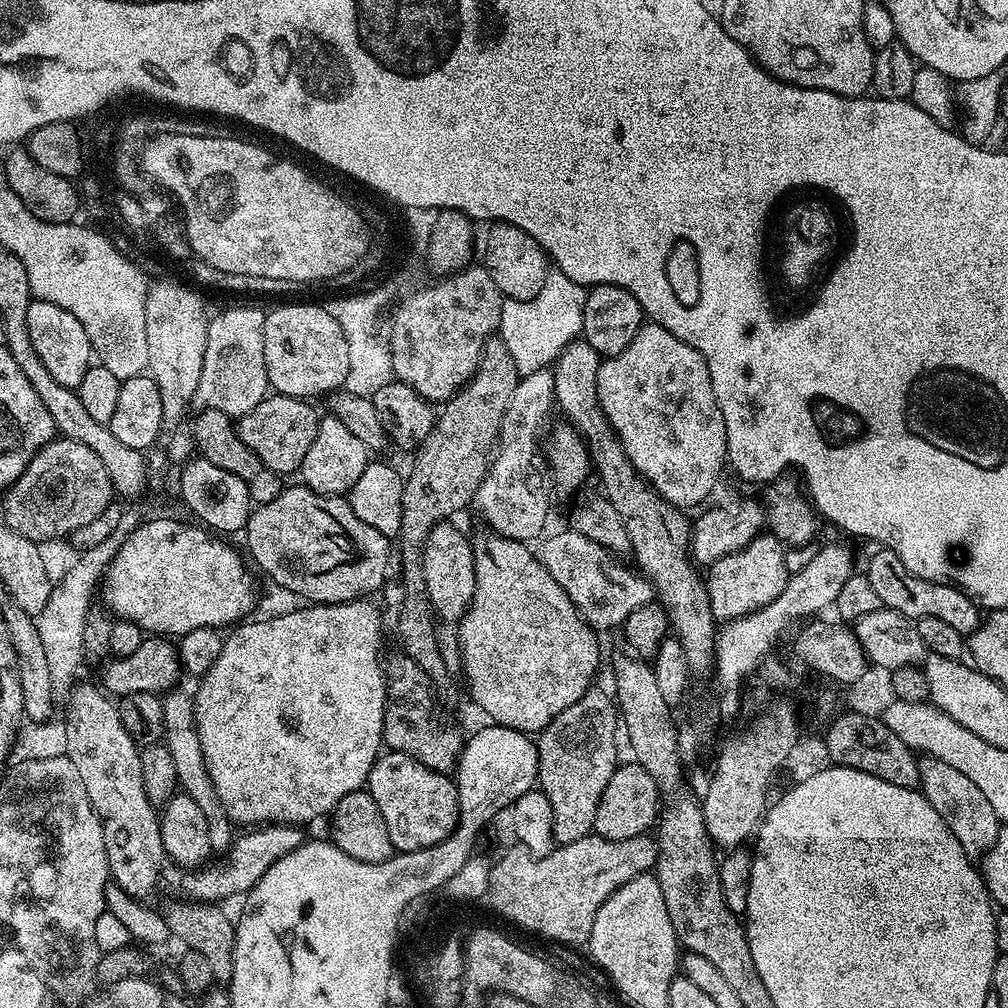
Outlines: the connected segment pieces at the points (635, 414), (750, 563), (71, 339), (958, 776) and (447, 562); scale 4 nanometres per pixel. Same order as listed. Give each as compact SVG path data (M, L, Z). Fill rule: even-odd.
M651 322L641 324L638 334L634 334L634 342L630 342L622 354L601 359L598 398L636 472L655 492L662 494L666 502L689 510L715 490L728 458L726 422L714 394L708 364L694 346L682 342L682 338L674 338L674 334L662 326Z
M761 534L742 550L726 554L714 562L706 572L712 617L718 622L736 620L774 602L789 580L790 568L784 552L785 545L781 544L778 537Z
M33 299L26 310L26 330L30 330L30 342L42 360L42 366L50 370L50 378L74 390L82 382L86 370L94 363L92 340L86 334L86 326L82 326L82 322L78 322L70 310L54 306L54 302Z
M924 758L919 761L920 782L919 791L924 793L926 802L942 814L942 822L950 826L950 834L962 842L962 850L966 850L973 858L983 857L985 852L994 846L994 838L998 838L1002 821L994 814L990 802L982 795L982 790L966 778L966 774L954 770L954 766L946 766L946 762L938 762L931 758Z
M452 522L439 524L430 532L430 538L428 538L424 543L424 573L426 574L426 590L428 591L428 599L432 601L432 609L435 612L435 615L439 617L443 623L451 625L455 625L462 617L464 617L464 615L467 614L470 602L474 598L474 586L476 585L474 582L474 554L472 553L471 539L469 539L467 535L464 537L463 530L455 528L454 525L455 523Z

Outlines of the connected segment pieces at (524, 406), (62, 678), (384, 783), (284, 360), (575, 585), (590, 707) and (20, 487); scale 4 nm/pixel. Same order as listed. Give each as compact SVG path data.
M551 367L543 368L542 370L536 370L534 374L529 376L521 376L518 386L514 386L514 398L510 398L510 406L506 406L506 414L502 418L502 426L500 427L500 443L497 447L495 456L492 457L492 465L490 470L486 474L486 478L482 482L482 486L476 491L476 498L474 501L474 509L489 524L491 531L498 536L505 536L506 538L514 538L515 540L523 540L525 542L532 542L535 536L543 537L545 535L544 527L548 524L548 496L540 489L540 484L536 481L536 476L532 473L532 463L536 460L536 447L541 447L542 437L549 431L550 423L548 419L551 418L552 412L556 408L556 394L555 394L555 374Z
M100 543L83 549L64 576L55 581L46 606L36 617L38 634L49 663L50 682L57 697L67 697L72 685L77 683L76 674L84 664L86 614L93 605L94 590L97 591L115 552L115 549L104 548Z
M385 751L376 757L368 775L366 790L385 818L390 842L400 854L421 852L448 838L460 823L456 782L451 775L422 766L410 754Z
M284 302L281 308L269 311L265 318L265 368L268 383L273 393L282 396L296 396L308 400L312 396L327 397L329 394L345 387L344 379L349 379L350 347L341 326L330 318L323 306L300 304L304 302Z
M571 530L550 536L538 548L540 561L546 570L550 570L554 582L566 590L570 602L574 602L580 611L580 617L597 633L605 634L611 628L619 629L626 618L634 614L634 610L642 610L642 606L653 603L654 587L648 576L641 574L635 567L627 568L623 559L598 546L598 542Z
M589 688L574 706L566 706L554 722L539 732L536 740L538 788L549 799L553 811L553 838L557 845L578 842L578 838L593 835L592 823L598 810L598 798L618 767L618 709L613 697L599 692L598 688Z
M57 438L50 441L45 448L40 448L38 454L26 466L26 470L8 487L8 492L2 497L2 504L4 504L4 520L2 520L2 524L3 527L22 534L22 538L30 538L37 542L60 540L63 536L65 539L71 537L74 530L82 530L82 526L87 526L89 522L94 522L94 518L98 518L98 514L105 512L109 504L113 503L113 500L114 493L110 482L110 474L106 470L106 466L102 466L102 458L98 458L98 454L94 454L94 450L90 450L90 446L82 446L82 442L74 442L67 438Z

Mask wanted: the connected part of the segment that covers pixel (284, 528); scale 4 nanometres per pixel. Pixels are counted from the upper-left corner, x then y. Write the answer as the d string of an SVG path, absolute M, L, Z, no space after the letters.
M296 482L293 488L288 486L281 487L278 498L274 498L274 502L266 502L265 504L255 505L252 514L248 518L248 527L246 529L246 537L248 536L248 552L252 555L251 563L257 569L261 568L274 583L280 588L285 588L288 592L293 592L296 596L301 596L301 601L311 602L314 604L346 604L350 600L359 600L361 598L371 597L371 592L376 592L384 584L384 579L388 576L388 567L394 564L394 548L390 545L389 537L378 534L378 530L374 530L374 526L366 526L366 522L362 522L362 518L358 518L358 514L354 514L354 510L348 504L347 499L343 496L323 496L314 490L305 488L303 483Z

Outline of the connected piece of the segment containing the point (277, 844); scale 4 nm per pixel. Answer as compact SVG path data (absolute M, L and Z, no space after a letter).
M269 824L241 832L244 833L241 836L239 833L233 839L226 853L228 861L225 862L224 868L212 868L209 872L188 870L183 873L183 895L189 901L224 902L222 900L228 900L231 896L243 897L260 881L262 874L266 874L266 870L270 870L270 866L278 862L278 858L286 858L290 850L294 850L306 840L305 829L295 824Z

